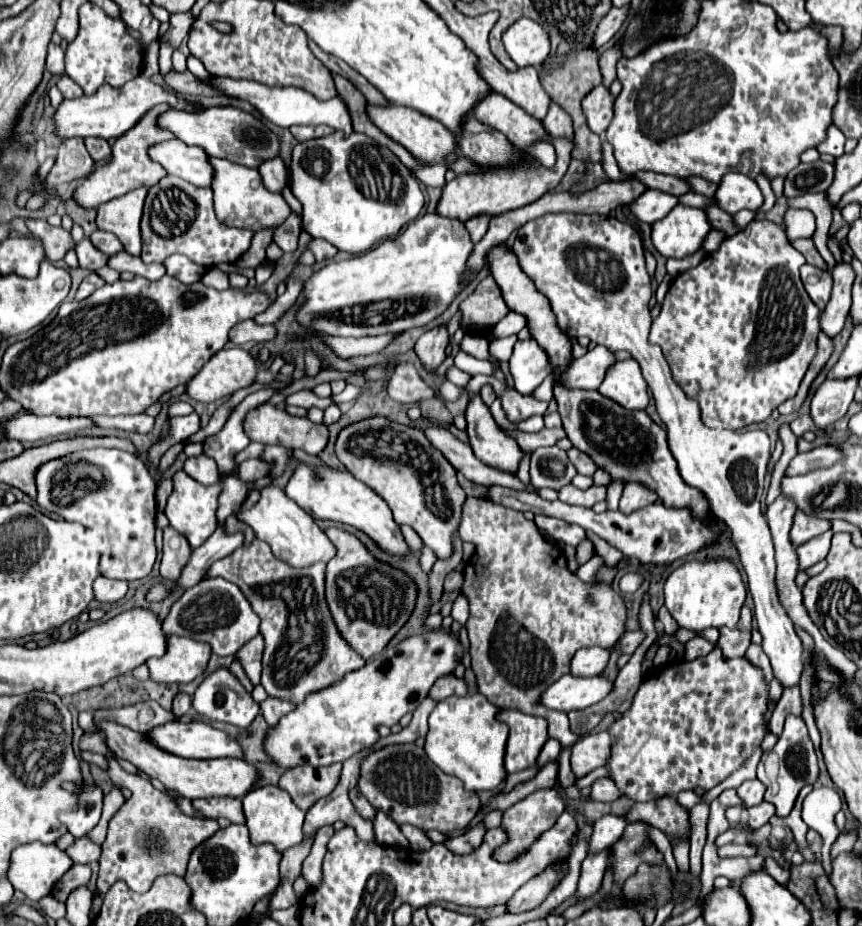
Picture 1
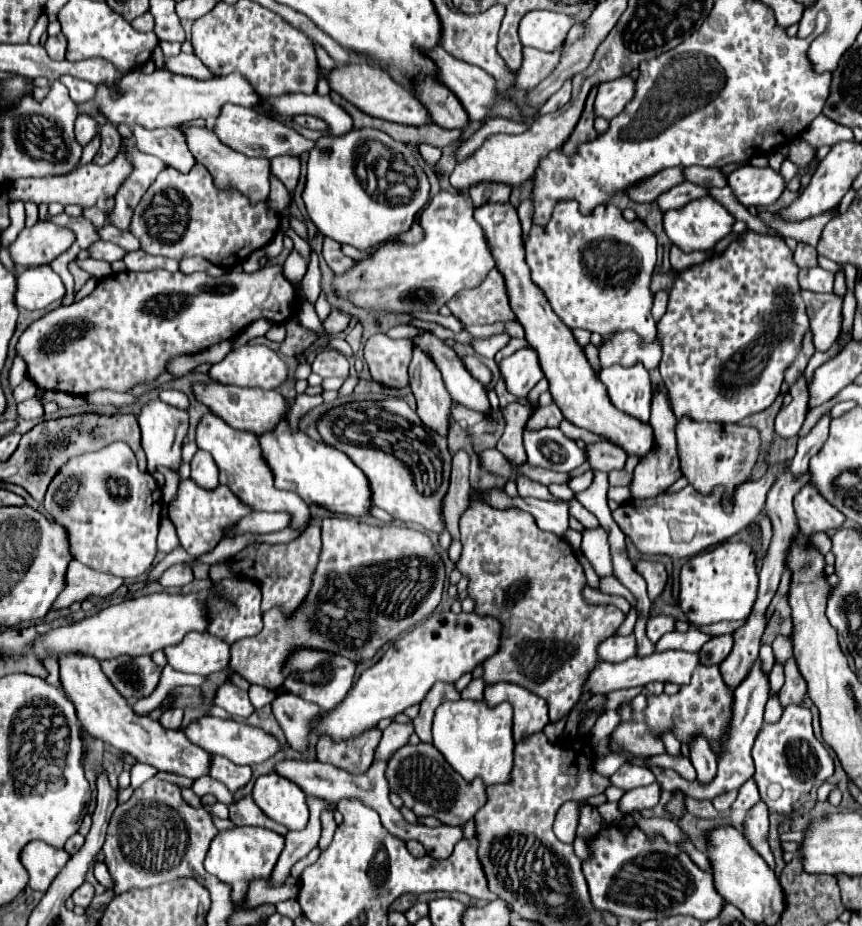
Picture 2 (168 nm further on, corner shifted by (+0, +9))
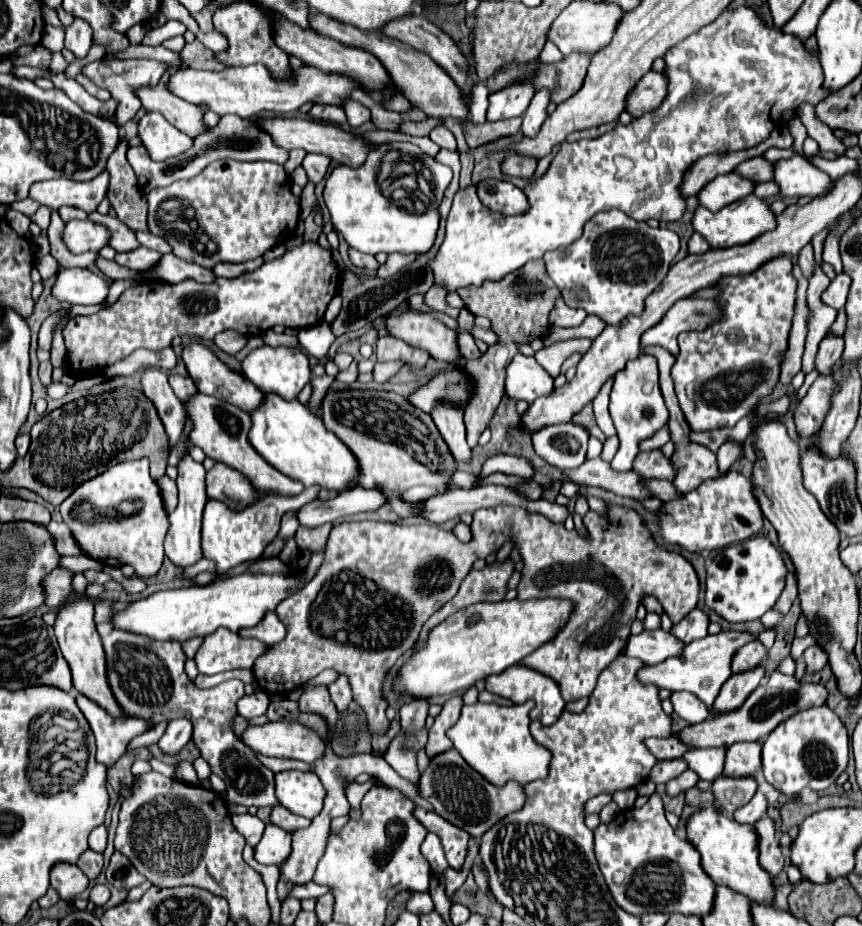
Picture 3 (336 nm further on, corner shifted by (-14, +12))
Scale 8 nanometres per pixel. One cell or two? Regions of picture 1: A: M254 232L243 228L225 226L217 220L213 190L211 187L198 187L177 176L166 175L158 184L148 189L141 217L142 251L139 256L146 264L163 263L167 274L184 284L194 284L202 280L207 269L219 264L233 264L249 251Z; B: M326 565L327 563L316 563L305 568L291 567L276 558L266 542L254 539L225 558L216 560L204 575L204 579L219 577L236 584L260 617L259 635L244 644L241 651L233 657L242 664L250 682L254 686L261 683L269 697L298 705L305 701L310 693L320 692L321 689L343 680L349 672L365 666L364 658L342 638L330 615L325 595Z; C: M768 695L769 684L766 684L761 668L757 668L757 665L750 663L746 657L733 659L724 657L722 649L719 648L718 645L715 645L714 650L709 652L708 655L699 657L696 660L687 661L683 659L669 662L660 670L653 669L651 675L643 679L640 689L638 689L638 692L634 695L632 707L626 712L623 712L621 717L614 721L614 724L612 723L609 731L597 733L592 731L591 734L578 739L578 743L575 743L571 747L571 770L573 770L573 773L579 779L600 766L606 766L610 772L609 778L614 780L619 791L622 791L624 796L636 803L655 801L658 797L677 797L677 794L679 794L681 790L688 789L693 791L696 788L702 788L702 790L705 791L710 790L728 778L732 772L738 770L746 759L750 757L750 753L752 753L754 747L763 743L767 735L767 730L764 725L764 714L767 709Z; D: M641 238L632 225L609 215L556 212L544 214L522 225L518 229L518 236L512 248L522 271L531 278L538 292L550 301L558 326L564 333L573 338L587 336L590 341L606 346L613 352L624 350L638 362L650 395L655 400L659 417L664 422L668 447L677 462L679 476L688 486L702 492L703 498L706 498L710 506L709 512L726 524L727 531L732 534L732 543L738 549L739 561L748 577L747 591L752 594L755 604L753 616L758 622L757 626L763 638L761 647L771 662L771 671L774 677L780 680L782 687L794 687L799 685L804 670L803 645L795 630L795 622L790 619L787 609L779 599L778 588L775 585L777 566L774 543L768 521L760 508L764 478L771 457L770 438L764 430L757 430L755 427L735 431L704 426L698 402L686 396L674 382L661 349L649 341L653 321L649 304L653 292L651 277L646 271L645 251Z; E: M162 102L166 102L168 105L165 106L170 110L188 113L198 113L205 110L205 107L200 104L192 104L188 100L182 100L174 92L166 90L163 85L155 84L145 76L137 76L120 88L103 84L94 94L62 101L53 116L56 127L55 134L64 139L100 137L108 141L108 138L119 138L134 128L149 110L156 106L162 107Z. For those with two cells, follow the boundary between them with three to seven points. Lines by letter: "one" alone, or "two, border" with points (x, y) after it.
A: two, border (163, 262), (169, 255), (181, 253), (207, 268)
B: two, border (259, 633), (264, 641), (261, 658), (261, 682)
C: two, border (609, 731), (614, 742), (605, 765)
D: one
E: one

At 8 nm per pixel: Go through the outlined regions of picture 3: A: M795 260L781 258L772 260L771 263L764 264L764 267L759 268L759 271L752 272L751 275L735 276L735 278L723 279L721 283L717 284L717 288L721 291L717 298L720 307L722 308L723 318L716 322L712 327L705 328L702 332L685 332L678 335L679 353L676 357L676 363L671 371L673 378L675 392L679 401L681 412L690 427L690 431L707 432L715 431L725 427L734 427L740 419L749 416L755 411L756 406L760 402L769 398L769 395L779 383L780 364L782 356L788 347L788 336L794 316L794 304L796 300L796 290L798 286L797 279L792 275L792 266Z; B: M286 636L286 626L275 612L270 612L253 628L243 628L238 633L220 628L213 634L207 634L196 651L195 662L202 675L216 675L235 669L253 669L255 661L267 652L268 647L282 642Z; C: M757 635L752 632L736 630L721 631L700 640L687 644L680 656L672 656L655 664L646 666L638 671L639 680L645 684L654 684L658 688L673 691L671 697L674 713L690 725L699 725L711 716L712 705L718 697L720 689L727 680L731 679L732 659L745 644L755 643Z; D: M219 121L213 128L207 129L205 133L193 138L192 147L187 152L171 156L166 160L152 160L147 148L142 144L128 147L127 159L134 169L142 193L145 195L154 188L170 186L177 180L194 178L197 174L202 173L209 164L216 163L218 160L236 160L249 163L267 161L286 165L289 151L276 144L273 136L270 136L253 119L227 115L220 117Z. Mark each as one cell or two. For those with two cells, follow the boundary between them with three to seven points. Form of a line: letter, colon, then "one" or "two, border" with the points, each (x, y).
A: one
B: two, border (237, 633), (244, 637), (259, 639), (268, 646)
C: two, border (673, 691), (685, 690), (693, 693), (710, 711)
D: one

